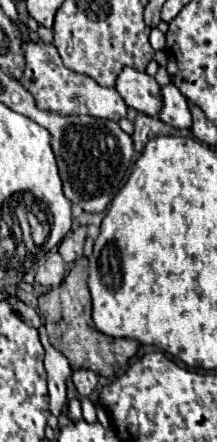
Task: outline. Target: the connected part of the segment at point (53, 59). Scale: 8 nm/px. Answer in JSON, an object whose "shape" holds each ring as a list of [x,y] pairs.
{"shape":[[[42,40],[24,42],[24,76],[20,84],[34,96],[34,102],[40,110],[44,112],[54,112],[54,114],[88,114],[94,118],[106,118],[118,122],[120,118],[126,118],[126,104],[120,98],[120,94],[114,88],[100,86],[96,80],[88,78],[86,74],[76,74],[74,70],[66,68],[62,64],[62,58],[56,50],[54,44],[46,44]]]}

